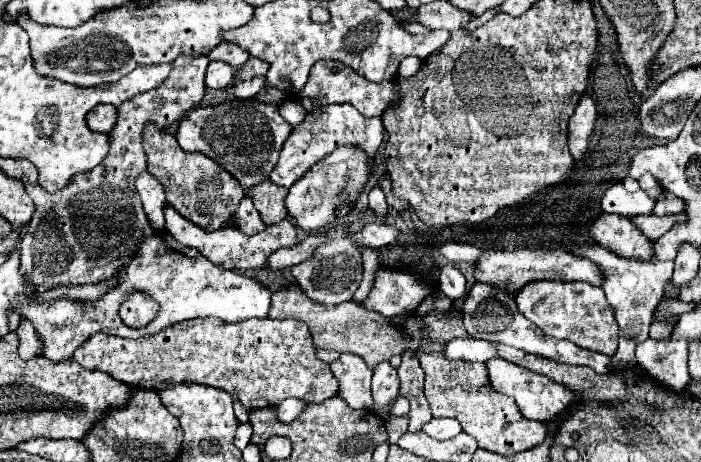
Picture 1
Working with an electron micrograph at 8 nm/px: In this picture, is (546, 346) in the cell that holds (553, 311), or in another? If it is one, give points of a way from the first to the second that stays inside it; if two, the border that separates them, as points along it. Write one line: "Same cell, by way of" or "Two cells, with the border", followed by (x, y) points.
Two cells, with the border (515, 298), (520, 313), (534, 323), (534, 325), (537, 325), (548, 337), (568, 340), (575, 343), (578, 347), (591, 349), (611, 358)

